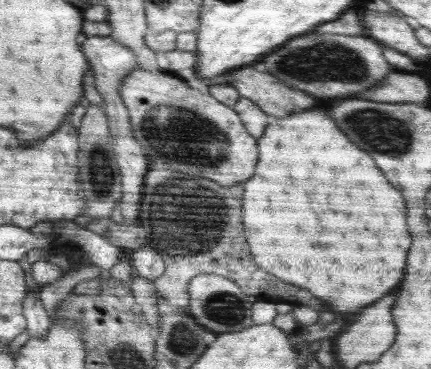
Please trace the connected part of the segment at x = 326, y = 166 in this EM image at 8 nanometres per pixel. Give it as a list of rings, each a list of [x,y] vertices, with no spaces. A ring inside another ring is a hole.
[[[307,110],[307,112],[295,112],[293,116],[287,116],[283,120],[279,120],[277,124],[269,126],[265,130],[265,134],[259,140],[259,152],[263,152],[263,156],[259,156],[259,172],[255,172],[255,176],[251,180],[247,180],[247,196],[243,196],[243,220],[247,220],[247,244],[251,244],[251,252],[255,252],[255,264],[259,264],[259,268],[263,268],[265,272],[271,272],[275,276],[279,276],[279,280],[287,280],[289,284],[301,286],[305,290],[309,290],[315,298],[319,298],[329,310],[339,312],[345,316],[353,316],[355,312],[361,311],[363,306],[373,304],[375,300],[383,298],[385,294],[389,294],[393,288],[397,288],[403,280],[405,274],[405,260],[407,260],[407,250],[411,248],[411,236],[407,232],[407,224],[405,224],[405,204],[401,194],[385,180],[385,176],[381,174],[381,170],[373,164],[373,160],[359,150],[355,144],[351,144],[345,134],[333,124],[333,120],[327,116],[327,112],[323,110]]]

